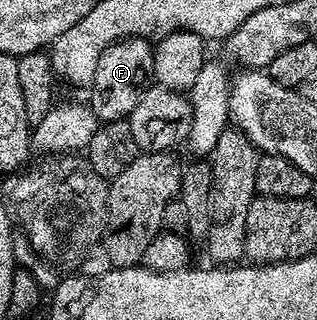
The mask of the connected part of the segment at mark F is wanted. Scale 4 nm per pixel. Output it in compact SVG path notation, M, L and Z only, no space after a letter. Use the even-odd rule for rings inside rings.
M120 39L112 43L99 57L95 65L95 77L87 88L89 108L97 114L101 123L116 119L128 120L129 114L139 105L139 97L154 82L153 78L154 44L148 39Z

